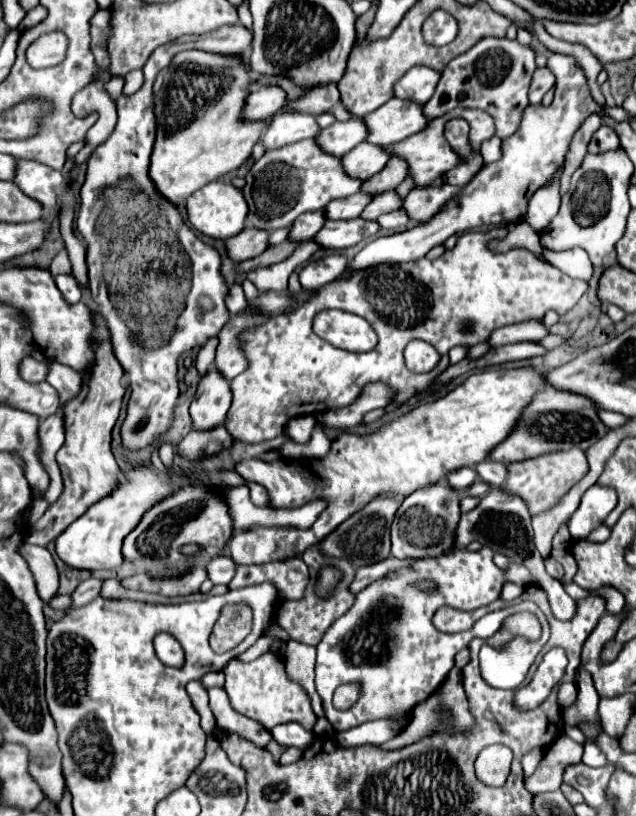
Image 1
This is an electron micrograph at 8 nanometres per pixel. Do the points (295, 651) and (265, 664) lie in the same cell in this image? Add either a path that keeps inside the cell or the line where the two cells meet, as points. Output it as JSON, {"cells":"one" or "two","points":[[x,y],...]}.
{"cells":"two","points":[[284,658],[287,678],[306,690],[311,701],[311,708],[317,718]]}

